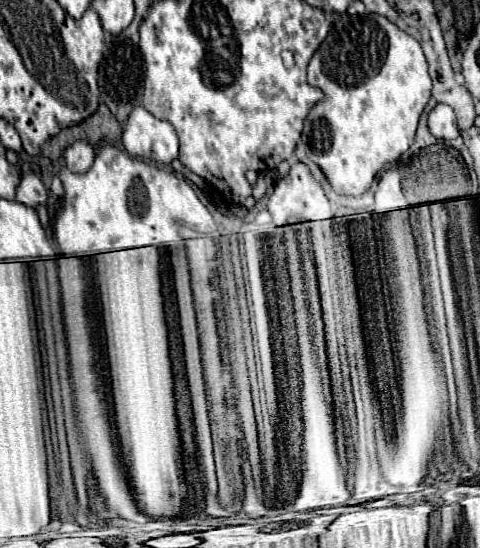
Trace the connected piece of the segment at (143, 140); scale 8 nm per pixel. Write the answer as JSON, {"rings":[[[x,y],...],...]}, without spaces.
{"rings":[[[137,106],[123,130],[123,146],[131,156],[143,156],[159,164],[171,164],[179,152],[175,128]]]}

